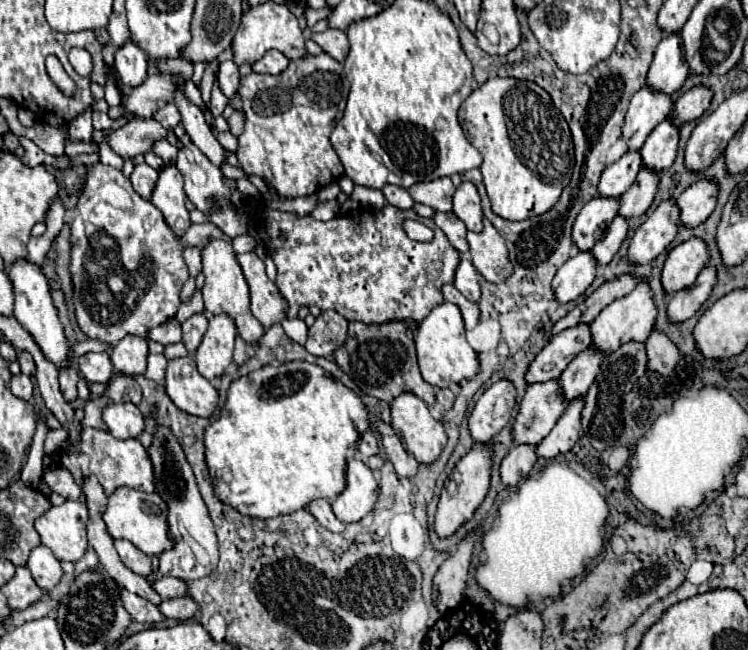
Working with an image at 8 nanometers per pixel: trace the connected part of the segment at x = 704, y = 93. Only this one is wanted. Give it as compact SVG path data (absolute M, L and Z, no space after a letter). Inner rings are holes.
M694 87L680 95L674 101L674 109L670 111L670 117L674 117L674 125L682 127L686 121L696 121L704 115L712 99L712 91L706 87Z

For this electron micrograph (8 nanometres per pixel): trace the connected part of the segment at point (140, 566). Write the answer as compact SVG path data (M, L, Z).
M116 539L116 541L114 541L114 547L118 549L118 555L122 557L122 563L124 563L130 571L134 571L134 573L138 573L138 575L142 575L142 577L150 575L152 565L150 565L148 557L146 557L140 549L136 549L130 541Z

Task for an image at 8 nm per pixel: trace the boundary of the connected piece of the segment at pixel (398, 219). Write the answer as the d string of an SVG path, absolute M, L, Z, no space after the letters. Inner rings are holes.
M256 203L256 205L260 211L256 223L268 227L268 233L272 237L270 249L276 249L270 251L270 255L278 267L276 287L288 303L286 319L296 319L298 309L302 305L316 305L322 311L334 309L342 317L356 319L362 323L384 323L392 319L422 321L432 307L444 303L440 287L454 279L454 271L458 267L460 257L456 249L448 243L446 235L434 225L432 219L418 217L412 209L394 209L392 205L388 205L384 209L370 209L370 211L364 208L353 216L336 216L330 223L322 223L322 221L314 221L310 215L296 217L290 213L272 211L264 203ZM404 219L422 221L426 227L434 231L434 239L428 243L408 239L406 233L402 231ZM278 231L286 233L284 241L278 239Z

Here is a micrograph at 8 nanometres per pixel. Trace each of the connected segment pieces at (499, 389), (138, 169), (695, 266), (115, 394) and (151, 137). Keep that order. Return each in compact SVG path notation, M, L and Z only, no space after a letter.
M506 379L494 383L488 391L484 391L468 417L468 429L474 443L490 441L494 435L498 435L498 431L510 419L510 413L514 409L514 397L514 385Z
M146 163L136 165L134 171L132 171L132 175L130 175L130 181L132 181L134 191L136 191L140 197L144 197L144 199L150 199L152 189L154 189L154 185L156 185L156 179L158 179L158 171L152 169L152 167L146 165Z
M690 239L668 253L662 269L662 287L668 295L688 289L694 285L698 273L704 269L708 259L706 245L700 239Z
M114 375L108 383L108 397L114 403L134 403L138 405L142 399L142 389L138 389L138 383L134 377L126 375Z
M132 117L128 123L124 123L118 129L98 129L94 131L94 143L106 141L114 153L120 157L136 157L138 153L148 153L152 149L152 143L156 139L162 139L166 135L166 129L154 121L154 119L138 119Z

